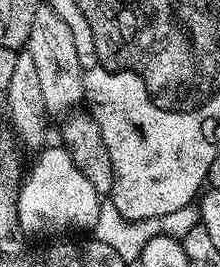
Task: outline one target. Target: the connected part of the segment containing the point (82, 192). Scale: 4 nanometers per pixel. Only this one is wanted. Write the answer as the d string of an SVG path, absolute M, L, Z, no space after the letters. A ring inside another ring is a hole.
M55 145L47 146L39 150L34 159L34 164L29 164L22 180L22 188L18 191L18 215L95 215L99 220L103 218L104 209L102 208L103 200L92 189L92 184L88 182L88 177L76 169L76 161L66 152L65 147Z

